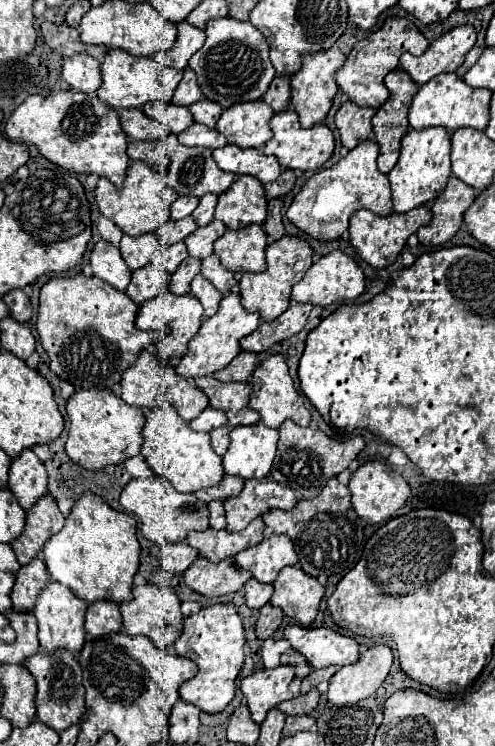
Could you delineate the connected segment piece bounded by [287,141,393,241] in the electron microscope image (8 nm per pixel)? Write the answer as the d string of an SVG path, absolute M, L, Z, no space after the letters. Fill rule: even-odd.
M363 141L339 163L315 173L295 195L291 207L287 209L287 219L317 241L335 241L347 231L349 217L357 209L369 209L375 215L389 215L393 211L391 187L387 175L377 169L377 155L379 145L375 141Z

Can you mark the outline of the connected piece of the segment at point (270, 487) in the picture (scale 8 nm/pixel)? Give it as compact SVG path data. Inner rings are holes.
M273 479L245 481L243 491L237 497L225 501L227 531L237 533L245 529L255 517L261 517L269 509L289 511L297 503L297 495L287 485L275 483Z

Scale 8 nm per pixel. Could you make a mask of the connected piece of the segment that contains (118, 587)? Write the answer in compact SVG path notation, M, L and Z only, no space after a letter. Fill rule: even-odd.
M93 493L81 495L61 533L53 535L43 547L43 561L51 579L73 589L85 603L131 601L133 575L137 573L141 553L135 525L137 521L131 515L111 509L101 497Z

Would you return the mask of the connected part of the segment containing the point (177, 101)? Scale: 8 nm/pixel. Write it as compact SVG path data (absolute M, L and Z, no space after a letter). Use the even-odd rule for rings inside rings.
M185 69L183 73L183 79L173 95L173 105L183 105L183 107L189 107L193 105L195 101L199 101L203 95L201 95L201 89L197 85L197 77L193 73L193 69Z

